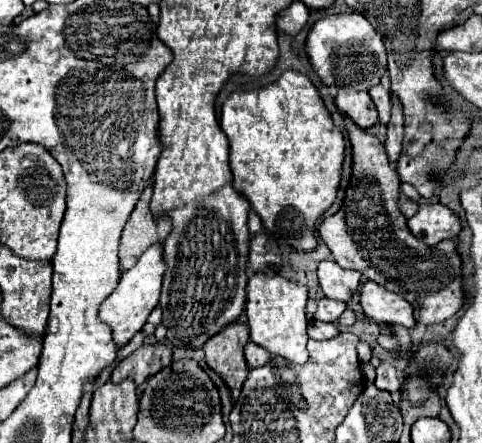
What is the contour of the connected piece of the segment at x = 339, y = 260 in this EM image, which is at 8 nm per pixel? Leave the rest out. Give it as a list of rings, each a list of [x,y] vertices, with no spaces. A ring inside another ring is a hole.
[[[343,115],[343,123],[345,123],[345,129],[347,129],[347,135],[351,141],[351,149],[353,149],[353,167],[351,167],[353,171],[351,171],[349,187],[345,189],[345,201],[343,201],[341,209],[335,215],[325,217],[317,229],[319,241],[323,241],[329,247],[329,251],[335,257],[335,263],[341,265],[343,269],[355,269],[365,279],[371,279],[371,281],[383,285],[385,289],[395,291],[401,297],[405,297],[413,307],[413,315],[415,315],[417,323],[435,325],[435,323],[445,321],[447,317],[455,315],[463,303],[461,259],[455,251],[455,241],[443,241],[443,243],[437,243],[435,247],[427,247],[409,233],[407,219],[403,217],[403,213],[397,207],[401,181],[399,181],[395,167],[391,165],[391,161],[387,157],[385,145],[375,135],[357,127],[347,115]]]

